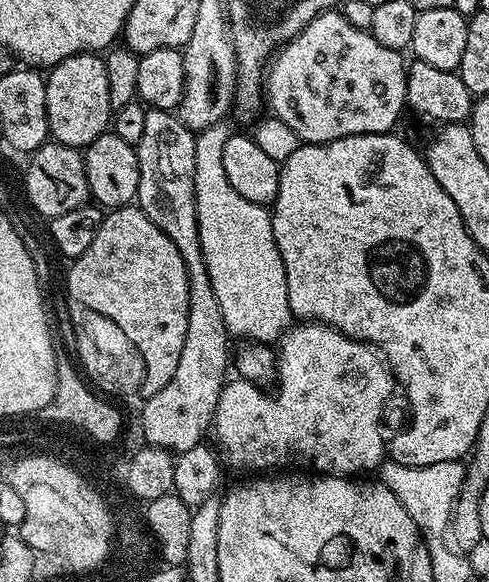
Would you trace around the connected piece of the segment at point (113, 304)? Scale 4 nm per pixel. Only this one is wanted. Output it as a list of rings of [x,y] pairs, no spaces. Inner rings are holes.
[[[137,205],[119,206],[111,209],[103,217],[100,228],[96,232],[96,240],[92,240],[92,244],[88,244],[88,252],[73,259],[69,266],[70,271],[66,274],[66,290],[71,294],[69,297],[80,304],[87,305],[95,312],[100,312],[101,316],[106,316],[112,320],[113,324],[120,326],[121,331],[139,350],[146,365],[146,379],[143,381],[140,391],[141,397],[147,399],[156,396],[156,392],[160,392],[160,388],[164,388],[164,384],[168,384],[168,380],[172,380],[172,376],[176,376],[176,364],[180,364],[180,352],[184,349],[184,332],[188,332],[188,284],[190,281],[188,272],[184,268],[184,259],[180,256],[180,252],[176,252],[176,244],[172,244],[172,240],[168,240],[168,236],[164,236],[164,232],[160,232],[160,228],[156,228],[156,224],[152,224],[152,220],[148,220],[148,216],[144,216],[144,212],[138,209]]]

